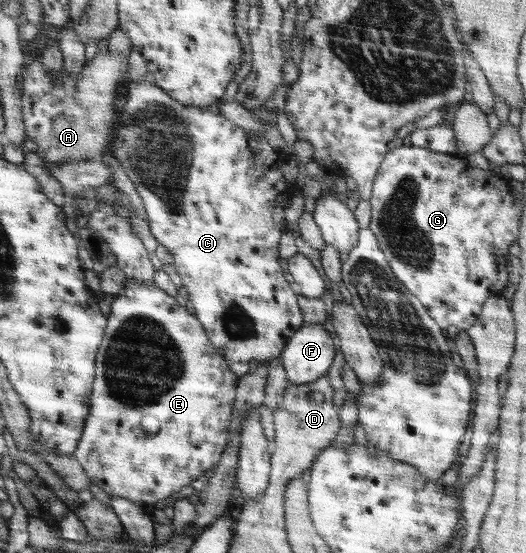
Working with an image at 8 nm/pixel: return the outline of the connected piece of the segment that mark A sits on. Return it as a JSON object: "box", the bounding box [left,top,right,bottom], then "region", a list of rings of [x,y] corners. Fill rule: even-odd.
{"box":[19,51,130,164],"region":[[[98,51],[93,61],[86,62],[77,76],[62,70],[55,78],[57,81],[53,81],[48,70],[44,69],[38,53],[28,56],[19,77],[27,138],[35,141],[39,150],[45,151],[43,160],[51,164],[89,161],[93,156],[101,156],[99,150],[112,141],[107,134],[114,133],[109,128],[115,120],[113,102],[125,92],[130,81],[128,58],[114,52]]]}

